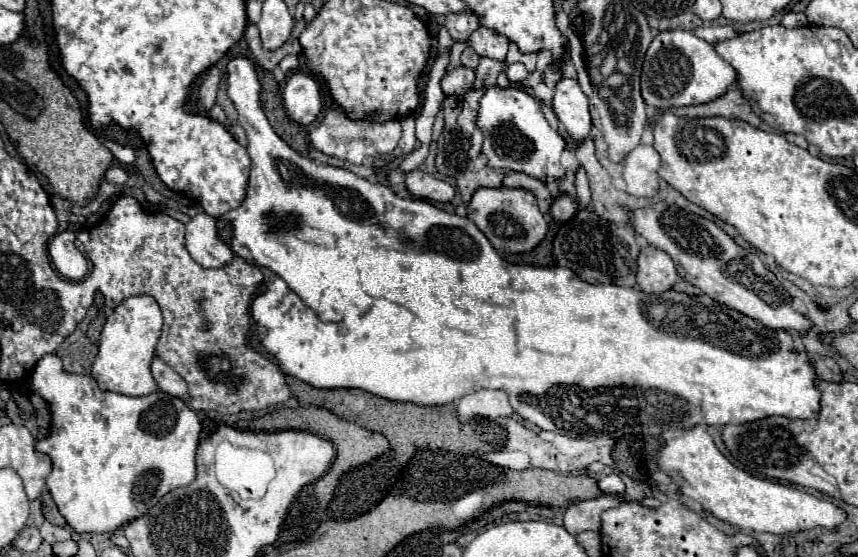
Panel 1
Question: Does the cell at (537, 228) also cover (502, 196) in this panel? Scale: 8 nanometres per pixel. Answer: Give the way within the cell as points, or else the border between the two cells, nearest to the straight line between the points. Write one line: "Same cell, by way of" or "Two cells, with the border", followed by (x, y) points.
Same cell, by way of (541, 227), (519, 202)

